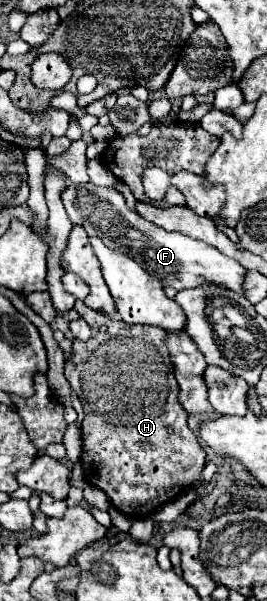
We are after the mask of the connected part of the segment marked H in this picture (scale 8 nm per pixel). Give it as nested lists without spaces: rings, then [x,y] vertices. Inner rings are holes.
[[[79,299],[73,309],[95,333],[87,343],[73,343],[73,353],[65,367],[65,377],[79,395],[85,411],[81,425],[81,463],[85,467],[85,481],[103,489],[111,503],[133,521],[149,517],[161,505],[175,499],[183,489],[191,487],[193,481],[201,479],[201,471],[205,467],[205,451],[189,429],[187,411],[179,403],[179,385],[173,377],[173,365],[165,349],[165,333],[153,325],[113,321],[107,315],[85,307]]]

